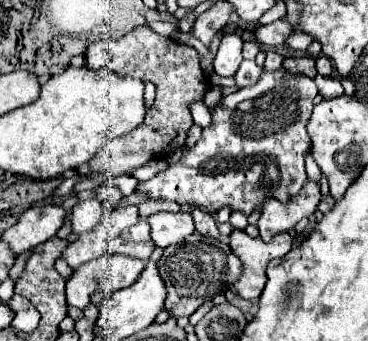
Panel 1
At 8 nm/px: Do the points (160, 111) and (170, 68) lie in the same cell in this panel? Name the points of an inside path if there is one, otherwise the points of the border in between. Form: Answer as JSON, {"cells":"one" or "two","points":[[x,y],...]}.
{"cells":"one","points":[[169,90]]}

